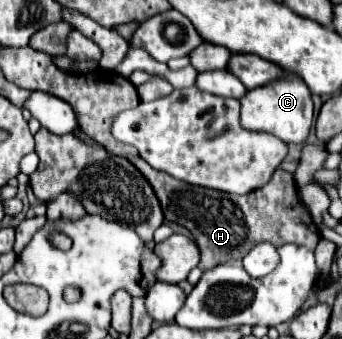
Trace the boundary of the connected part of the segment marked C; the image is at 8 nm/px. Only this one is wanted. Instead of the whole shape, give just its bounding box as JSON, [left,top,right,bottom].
[240,77,312,143]

